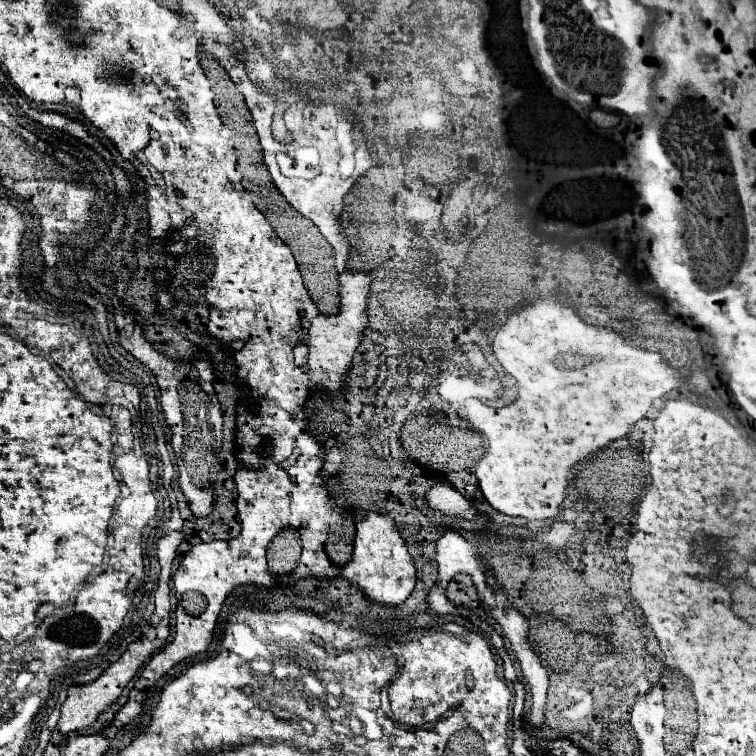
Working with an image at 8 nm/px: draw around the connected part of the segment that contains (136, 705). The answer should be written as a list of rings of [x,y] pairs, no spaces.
[[[129,699],[127,701],[127,705],[117,713],[117,717],[113,719],[113,723],[111,723],[111,727],[107,729],[107,733],[111,733],[111,737],[115,737],[125,725],[129,725],[139,713],[143,711],[143,705],[141,705],[141,701],[137,701],[137,699]]]

